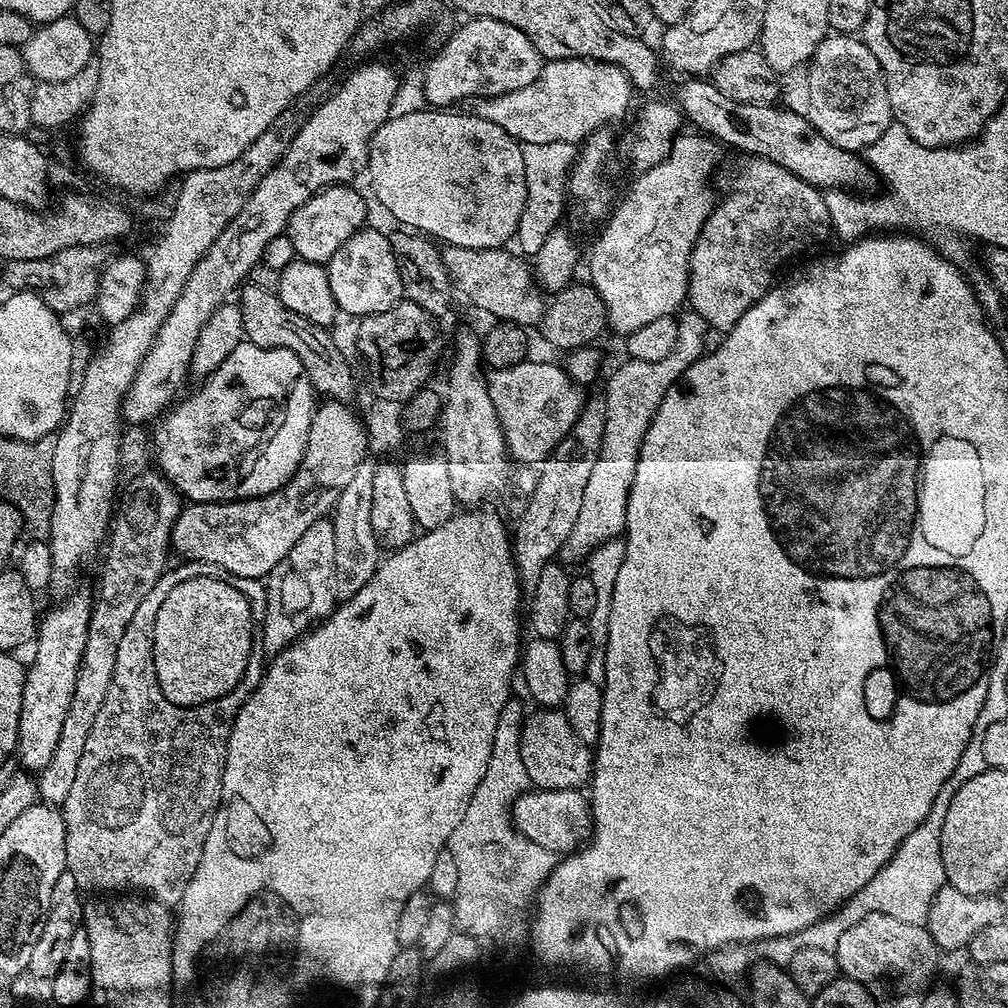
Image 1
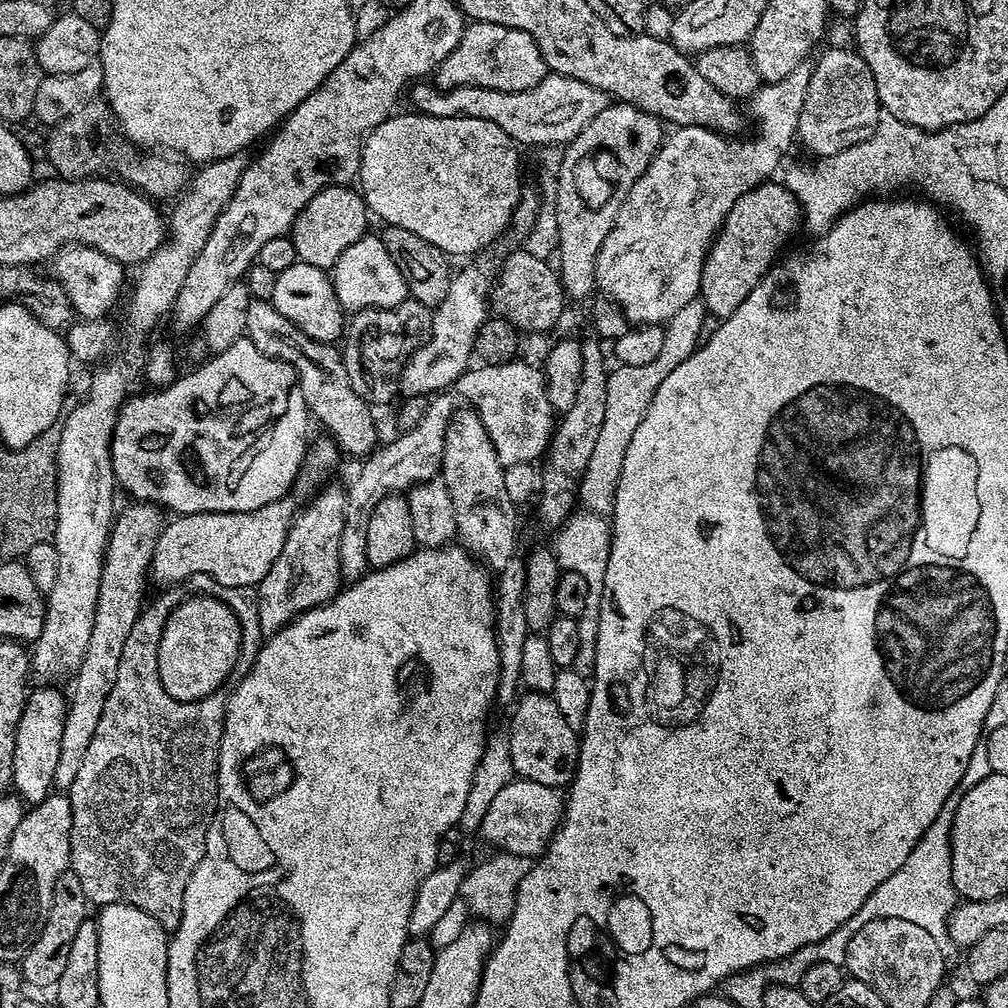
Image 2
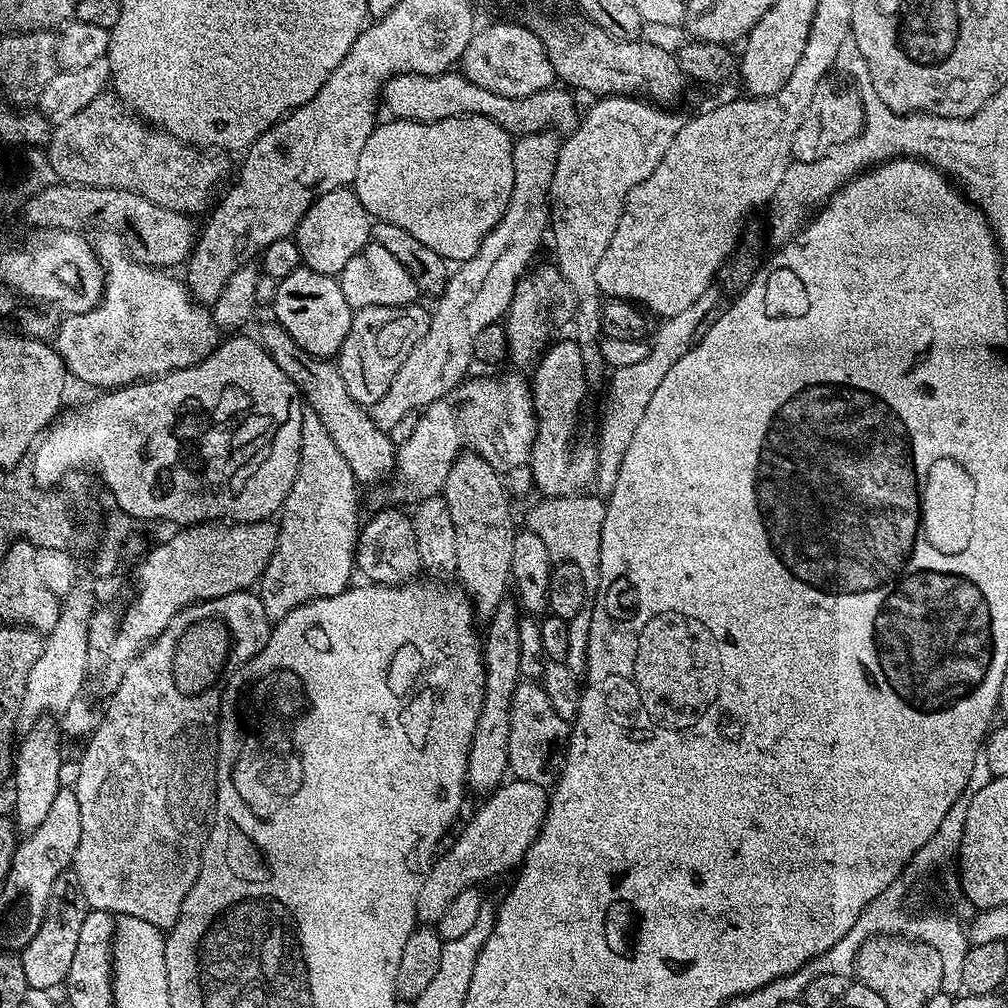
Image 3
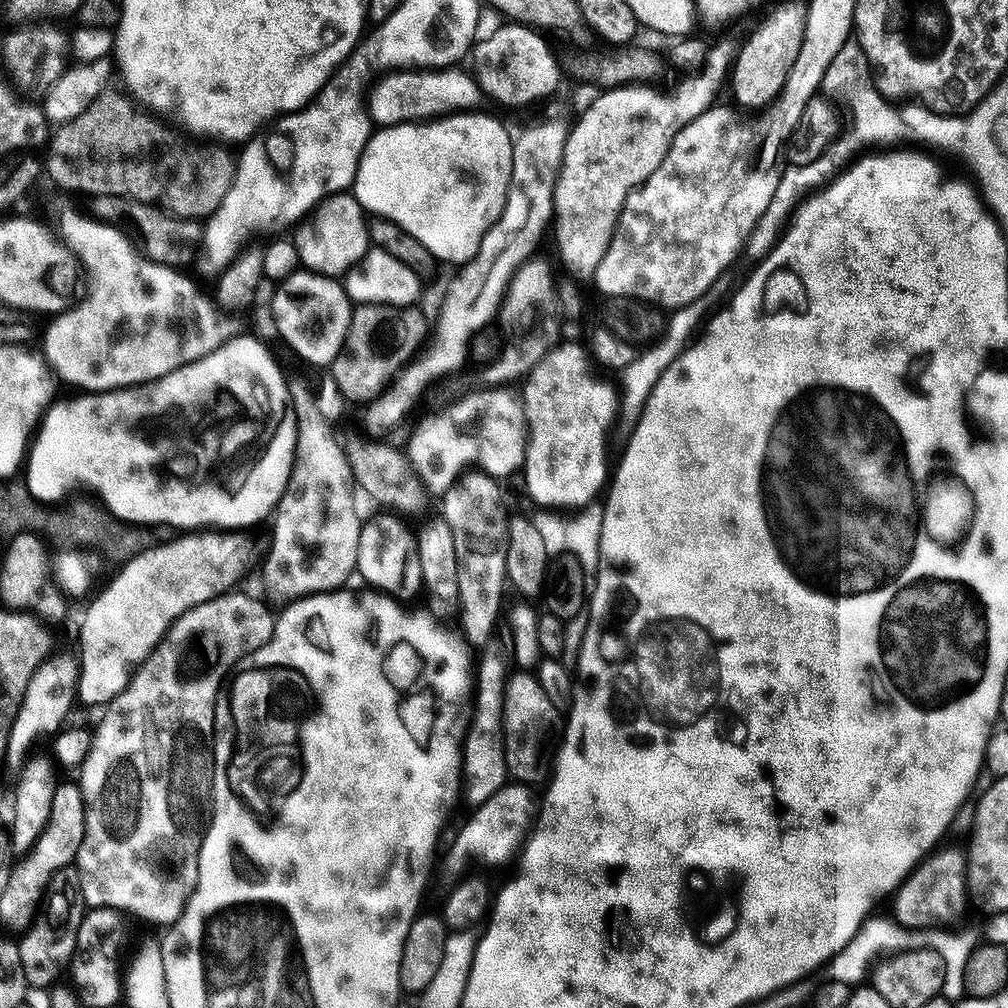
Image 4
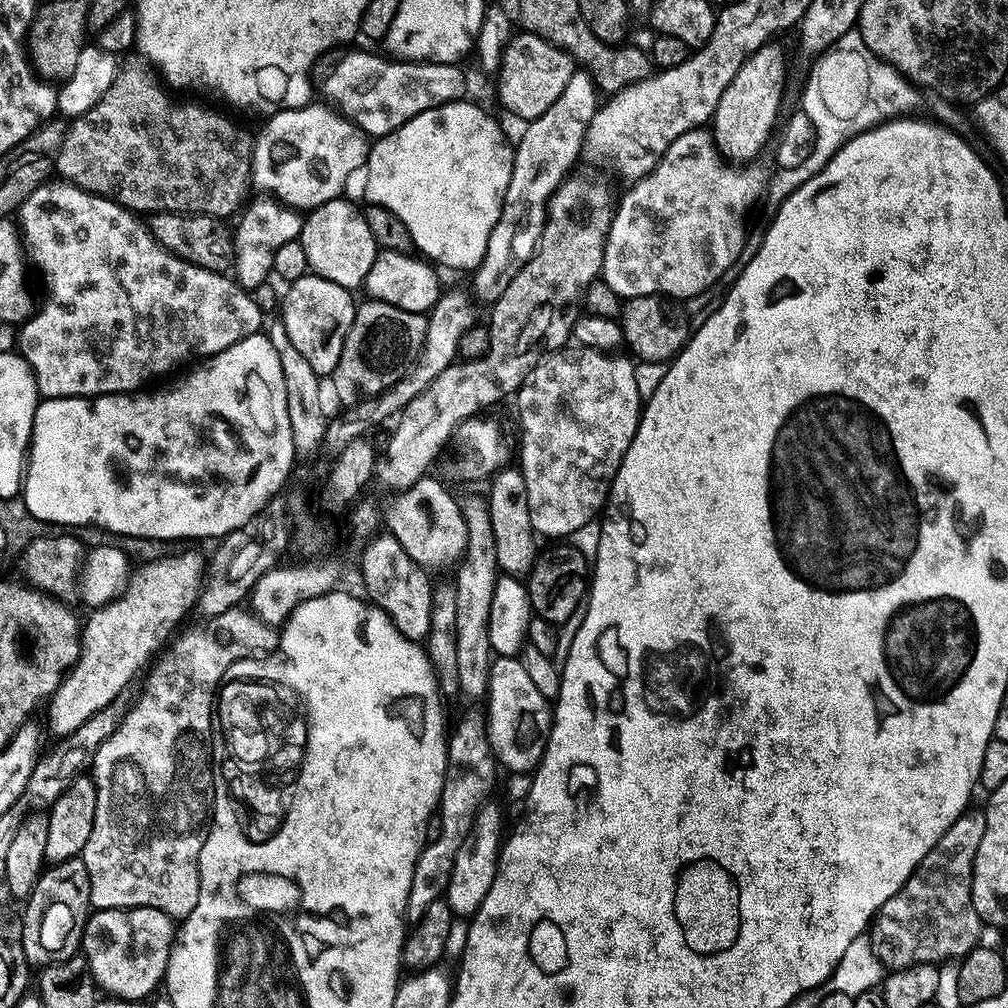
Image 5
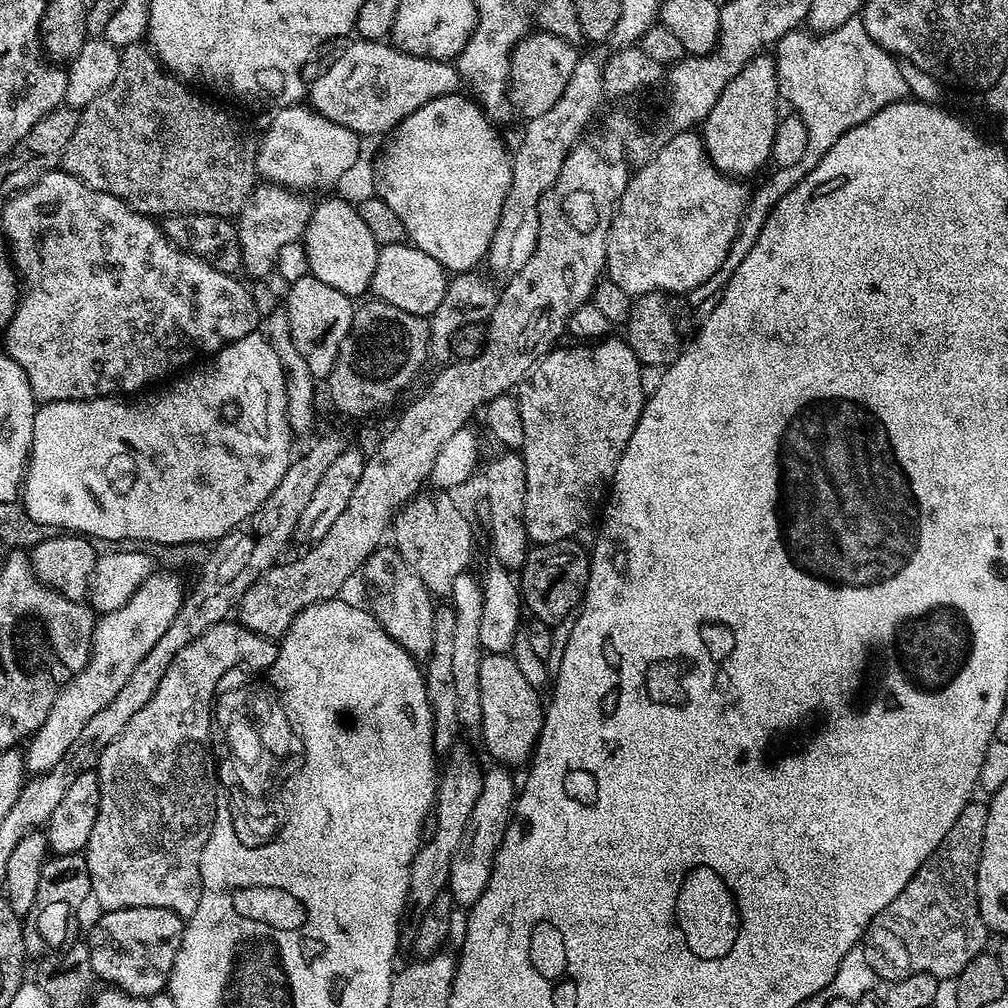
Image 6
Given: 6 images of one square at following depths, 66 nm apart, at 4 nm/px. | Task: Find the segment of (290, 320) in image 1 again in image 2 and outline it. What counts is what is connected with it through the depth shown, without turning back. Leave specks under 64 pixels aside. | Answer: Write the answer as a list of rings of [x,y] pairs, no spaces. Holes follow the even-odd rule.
[[[253,300],[246,314],[246,339],[262,354],[286,362],[295,370],[302,386],[302,398],[306,402],[311,419],[322,424],[343,453],[359,458],[375,451],[379,443],[373,422],[373,409],[359,396],[350,382],[350,374],[344,365],[339,347],[318,344],[311,340],[290,318],[282,318],[269,301]]]

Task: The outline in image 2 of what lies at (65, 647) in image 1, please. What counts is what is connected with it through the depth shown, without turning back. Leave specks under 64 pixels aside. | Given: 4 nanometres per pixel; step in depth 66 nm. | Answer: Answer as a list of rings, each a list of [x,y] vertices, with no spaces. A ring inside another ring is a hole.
[[[40,686],[37,692],[29,691],[24,701],[22,718],[14,738],[15,795],[31,806],[42,802],[53,791],[54,769],[58,766],[58,754],[62,751],[62,730],[66,726],[68,700],[56,686]]]

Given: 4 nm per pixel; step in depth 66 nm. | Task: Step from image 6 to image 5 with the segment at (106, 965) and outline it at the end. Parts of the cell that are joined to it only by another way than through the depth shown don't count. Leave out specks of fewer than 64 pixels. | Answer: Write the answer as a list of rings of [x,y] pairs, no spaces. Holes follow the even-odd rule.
[[[102,908],[93,911],[89,915],[84,927],[84,936],[80,940],[82,955],[84,961],[88,963],[88,972],[92,975],[93,984],[101,993],[117,1000],[143,1001],[144,996],[151,997],[156,984],[158,988],[164,979],[164,972],[168,968],[168,954],[177,931],[173,917],[153,908]]]

